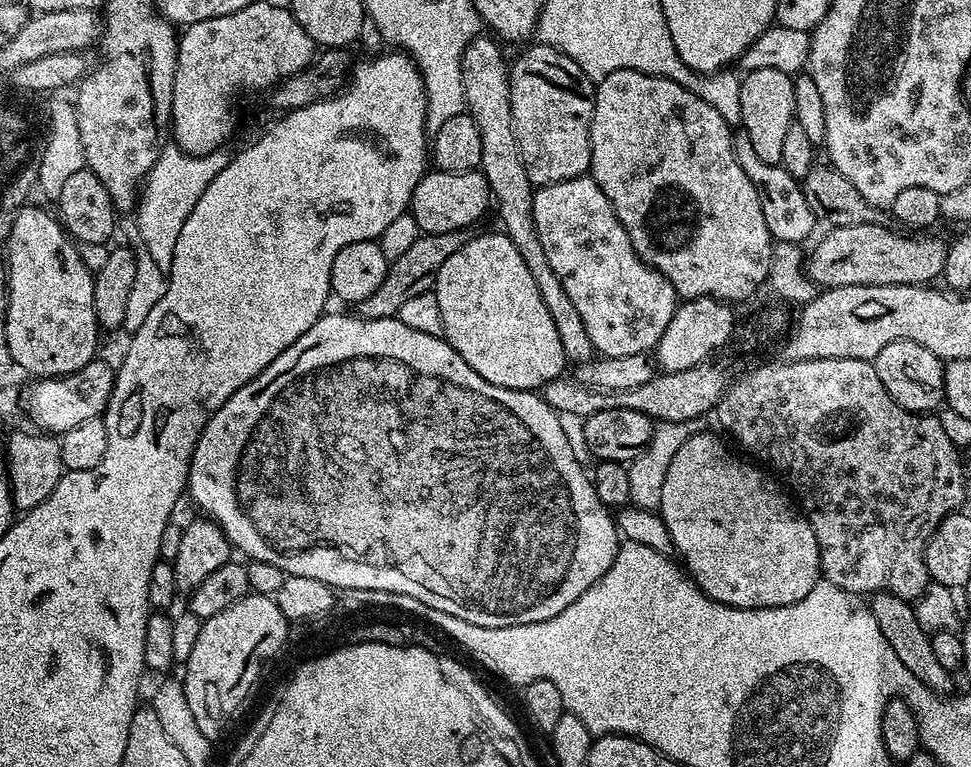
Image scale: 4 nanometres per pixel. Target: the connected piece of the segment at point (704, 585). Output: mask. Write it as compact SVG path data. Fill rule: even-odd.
M697 431L689 436L687 442L678 450L678 454L674 454L674 462L670 462L670 470L666 470L666 482L662 482L662 502L658 509L659 516L664 520L666 530L672 539L675 555L680 555L684 559L685 565L683 564L683 567L686 569L692 583L697 588L701 588L711 600L717 600L731 608L777 608L806 598L806 594L810 594L810 590L822 576L820 547L814 538L814 530L808 524L808 520L798 511L797 505L786 495L785 489L763 467L749 462L743 455L740 455L741 457L735 456L718 437L711 436L708 432L699 432Z

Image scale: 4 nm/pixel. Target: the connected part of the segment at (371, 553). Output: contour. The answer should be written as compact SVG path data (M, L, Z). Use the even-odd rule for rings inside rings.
M325 314L317 320L314 326L310 326L310 330L306 330L306 334L302 334L302 338L298 338L298 342L294 342L289 348L282 350L282 354L278 354L278 358L274 358L274 362L270 362L270 366L266 366L266 370L262 370L262 374L258 374L250 383L242 386L242 390L234 393L208 419L208 425L202 430L192 455L190 470L188 471L186 496L187 499L192 499L204 511L201 513L205 517L211 518L219 524L233 549L237 553L245 552L249 561L270 563L280 568L287 575L314 578L336 590L357 588L358 590L410 594L410 598L418 598L418 602L422 602L425 608L442 610L446 614L450 614L454 618L462 618L474 626L505 628L506 626L518 626L519 624L533 624L534 622L542 622L546 618L554 618L554 614L566 610L566 606L570 606L570 602L574 602L579 596L586 594L586 590L590 590L590 586L594 586L594 582L598 582L598 578L602 578L602 574L606 574L606 570L610 570L616 552L620 549L622 543L613 513L607 505L599 500L593 484L593 477L587 471L584 473L583 466L576 461L576 452L572 449L572 444L568 441L563 426L560 425L560 420L561 417L545 402L543 395L532 390L519 392L516 388L503 388L486 382L486 378L479 376L452 349L452 345L441 337L422 334L418 330L410 330L410 326L406 326L398 318L366 320L356 314L353 314L353 316Z

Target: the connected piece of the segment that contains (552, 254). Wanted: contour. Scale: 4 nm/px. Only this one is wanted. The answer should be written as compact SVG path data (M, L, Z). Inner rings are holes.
M585 174L535 189L533 220L554 274L582 316L601 357L638 355L655 349L678 307L674 286L643 264L598 182Z

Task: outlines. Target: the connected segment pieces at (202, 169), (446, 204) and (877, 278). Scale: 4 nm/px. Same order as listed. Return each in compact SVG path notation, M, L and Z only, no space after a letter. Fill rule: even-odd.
M169 146L161 151L158 162L144 178L142 191L138 196L138 207L135 209L136 228L140 231L139 243L146 246L150 258L154 258L158 270L165 274L174 262L174 246L178 246L178 234L182 234L182 226L186 226L186 218L190 218L190 210L198 206L198 198L206 194L206 186L214 182L214 178L228 165L229 153L217 150L205 156L192 156L178 147Z
M432 170L420 179L420 184L414 190L410 214L424 234L468 230L471 224L476 224L483 218L488 202L490 206L488 182L480 170L471 172Z
M880 224L833 227L816 244L806 260L806 274L821 289L855 284L890 286L919 284L928 286L944 271L948 248L932 234L905 234ZM908 235L908 236L903 236Z

